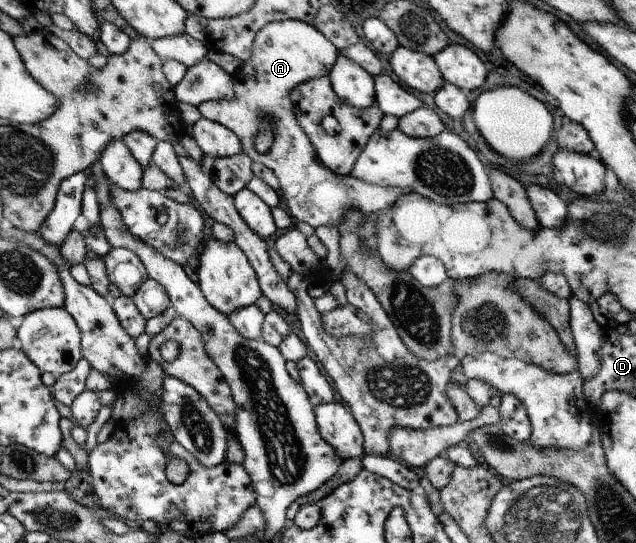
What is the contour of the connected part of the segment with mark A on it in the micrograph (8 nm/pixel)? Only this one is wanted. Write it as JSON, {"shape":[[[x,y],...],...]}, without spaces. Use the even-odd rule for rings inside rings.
{"shape":[[[282,20],[281,22],[272,22],[264,27],[259,35],[256,36],[252,55],[248,60],[242,61],[240,68],[231,75],[233,81],[233,90],[235,96],[232,100],[221,99],[220,101],[207,101],[198,106],[203,118],[222,124],[225,128],[234,132],[242,142],[242,152],[252,160],[264,164],[270,168],[276,176],[280,186],[281,203],[294,221],[302,222],[316,229],[320,226],[335,226],[344,220],[344,216],[349,209],[358,210],[363,215],[377,214],[390,208],[400,196],[412,192],[400,188],[382,187],[374,184],[366,184],[354,176],[340,176],[334,170],[327,168],[320,160],[316,162],[317,151],[312,145],[312,140],[304,132],[300,122],[296,120],[295,108],[292,105],[291,92],[306,82],[314,78],[329,76],[332,68],[338,59],[338,50],[335,45],[323,33],[318,32],[314,25],[307,24],[306,21],[300,20]],[[266,112],[270,114],[277,122],[272,124],[274,132],[274,142],[270,150],[265,155],[260,155],[254,148],[254,138],[256,132],[260,129],[259,115]]]}

